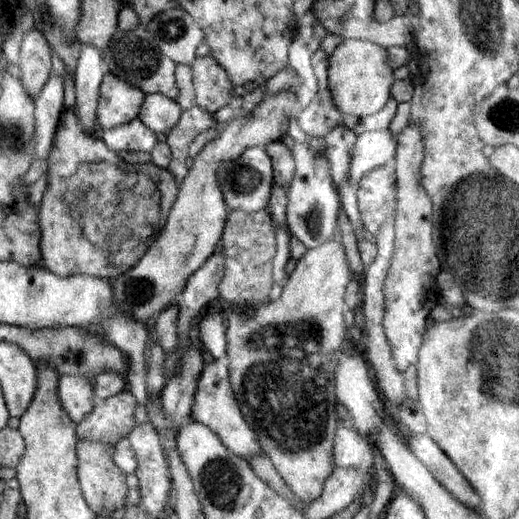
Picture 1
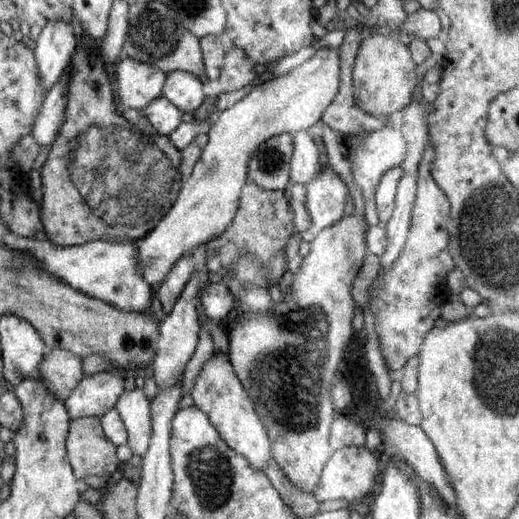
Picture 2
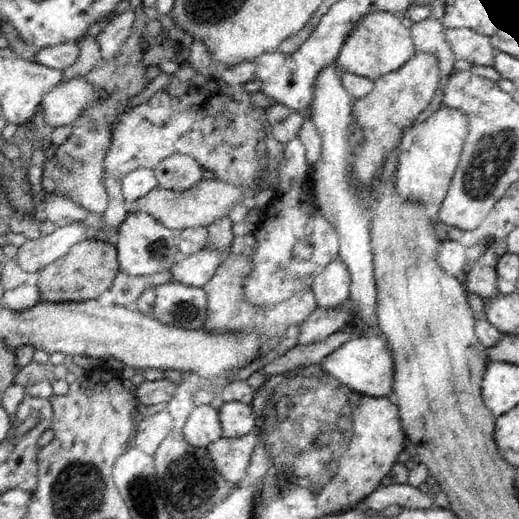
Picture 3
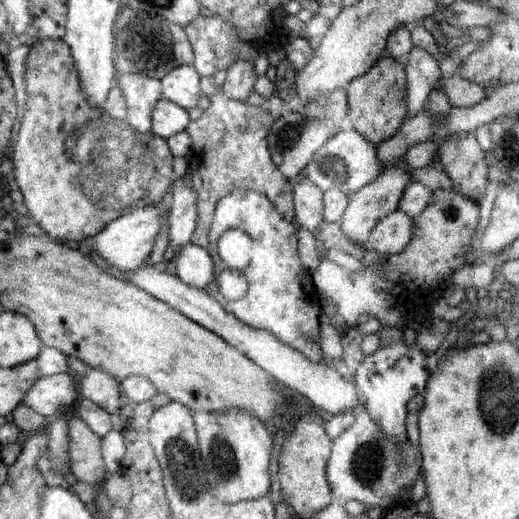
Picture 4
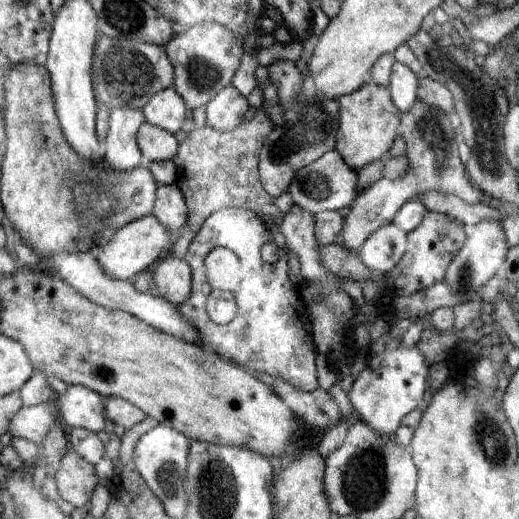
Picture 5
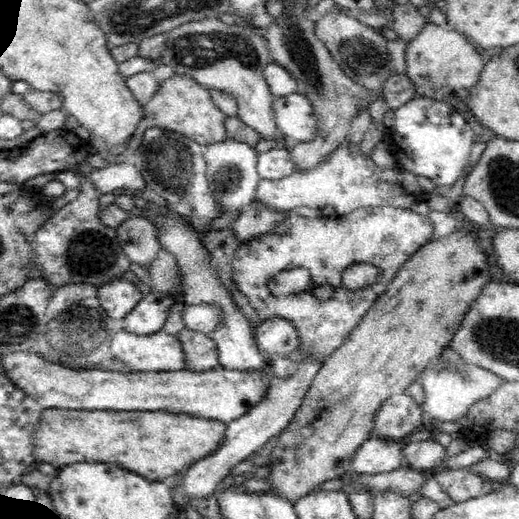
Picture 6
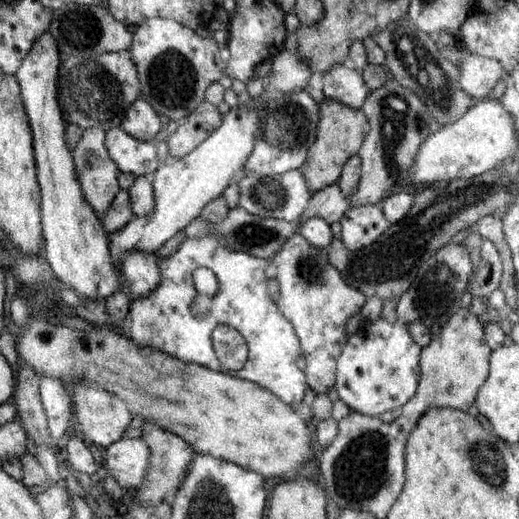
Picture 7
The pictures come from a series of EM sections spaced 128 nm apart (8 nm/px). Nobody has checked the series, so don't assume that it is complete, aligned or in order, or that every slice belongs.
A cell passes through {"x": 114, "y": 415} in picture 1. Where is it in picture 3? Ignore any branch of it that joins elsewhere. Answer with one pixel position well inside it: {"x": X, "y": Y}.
{"x": 515, "y": 312}

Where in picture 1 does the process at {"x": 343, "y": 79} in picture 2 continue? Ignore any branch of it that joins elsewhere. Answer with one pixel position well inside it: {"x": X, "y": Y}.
{"x": 320, "y": 117}

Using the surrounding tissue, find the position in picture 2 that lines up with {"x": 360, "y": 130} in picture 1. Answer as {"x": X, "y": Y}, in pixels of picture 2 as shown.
{"x": 382, "y": 122}

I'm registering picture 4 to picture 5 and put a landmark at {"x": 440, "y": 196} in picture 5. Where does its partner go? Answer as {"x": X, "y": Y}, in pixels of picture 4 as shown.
{"x": 452, "y": 180}

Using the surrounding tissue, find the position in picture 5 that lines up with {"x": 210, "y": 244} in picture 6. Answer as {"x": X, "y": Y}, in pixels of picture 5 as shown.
{"x": 240, "y": 186}

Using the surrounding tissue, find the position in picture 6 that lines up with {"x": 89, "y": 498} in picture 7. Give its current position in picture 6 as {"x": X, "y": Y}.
{"x": 466, "y": 454}

